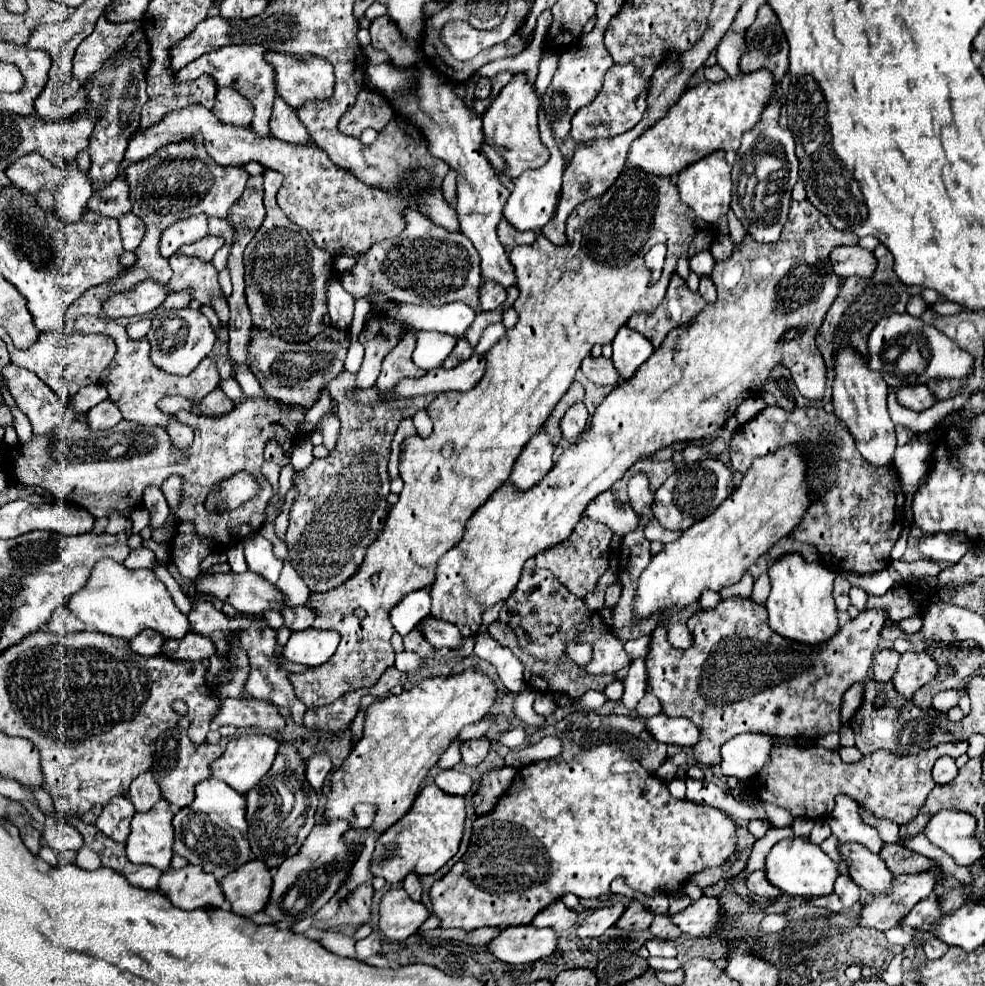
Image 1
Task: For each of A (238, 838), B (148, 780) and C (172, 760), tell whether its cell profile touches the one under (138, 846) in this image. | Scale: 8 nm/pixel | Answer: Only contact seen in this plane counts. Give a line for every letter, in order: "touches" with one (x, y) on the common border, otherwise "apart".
A: touches (173, 832)
B: touches (150, 807)
C: touches (168, 802)

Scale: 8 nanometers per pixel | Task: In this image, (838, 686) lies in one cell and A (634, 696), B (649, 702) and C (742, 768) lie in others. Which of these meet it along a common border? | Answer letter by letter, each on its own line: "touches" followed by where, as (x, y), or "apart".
A: touches (646, 674)
B: touches (656, 698)
C: touches (739, 734)

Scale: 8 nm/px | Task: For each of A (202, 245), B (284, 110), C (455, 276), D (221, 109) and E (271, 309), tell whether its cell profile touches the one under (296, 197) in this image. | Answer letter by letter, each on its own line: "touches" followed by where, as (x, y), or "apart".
A: apart
B: touches (288, 141)
C: touches (390, 238)
D: touches (227, 122)
E: touches (290, 219)

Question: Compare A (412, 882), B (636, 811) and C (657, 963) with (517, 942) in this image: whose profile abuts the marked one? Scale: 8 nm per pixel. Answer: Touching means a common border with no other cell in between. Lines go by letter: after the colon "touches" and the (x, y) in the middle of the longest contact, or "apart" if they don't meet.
A: apart
B: touches (516, 925)
C: apart

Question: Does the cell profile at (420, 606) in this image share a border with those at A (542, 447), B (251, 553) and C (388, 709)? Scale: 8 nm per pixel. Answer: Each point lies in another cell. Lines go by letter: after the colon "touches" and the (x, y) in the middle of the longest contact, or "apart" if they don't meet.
A: apart
B: apart
C: apart

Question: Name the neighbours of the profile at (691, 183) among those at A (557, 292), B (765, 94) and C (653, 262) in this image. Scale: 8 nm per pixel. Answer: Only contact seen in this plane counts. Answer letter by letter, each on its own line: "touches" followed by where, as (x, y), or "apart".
A: touches (690, 206)
B: touches (698, 160)
C: apart

